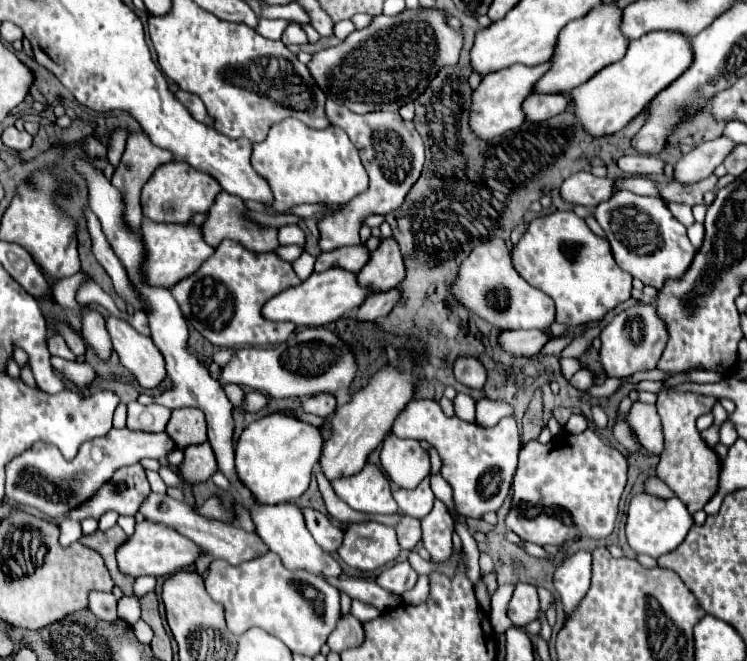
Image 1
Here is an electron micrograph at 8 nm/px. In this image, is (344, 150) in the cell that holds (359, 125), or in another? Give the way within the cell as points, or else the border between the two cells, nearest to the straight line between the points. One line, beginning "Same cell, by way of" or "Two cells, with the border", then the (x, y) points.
Two cells, with the border (330, 126), (339, 127), (348, 134), (350, 141), (356, 146), (362, 160), (362, 165), (366, 168), (369, 182)

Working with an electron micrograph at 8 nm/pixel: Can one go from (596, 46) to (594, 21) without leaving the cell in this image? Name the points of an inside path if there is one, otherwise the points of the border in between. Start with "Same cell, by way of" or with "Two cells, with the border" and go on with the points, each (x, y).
Same cell, by way of (597, 38)

